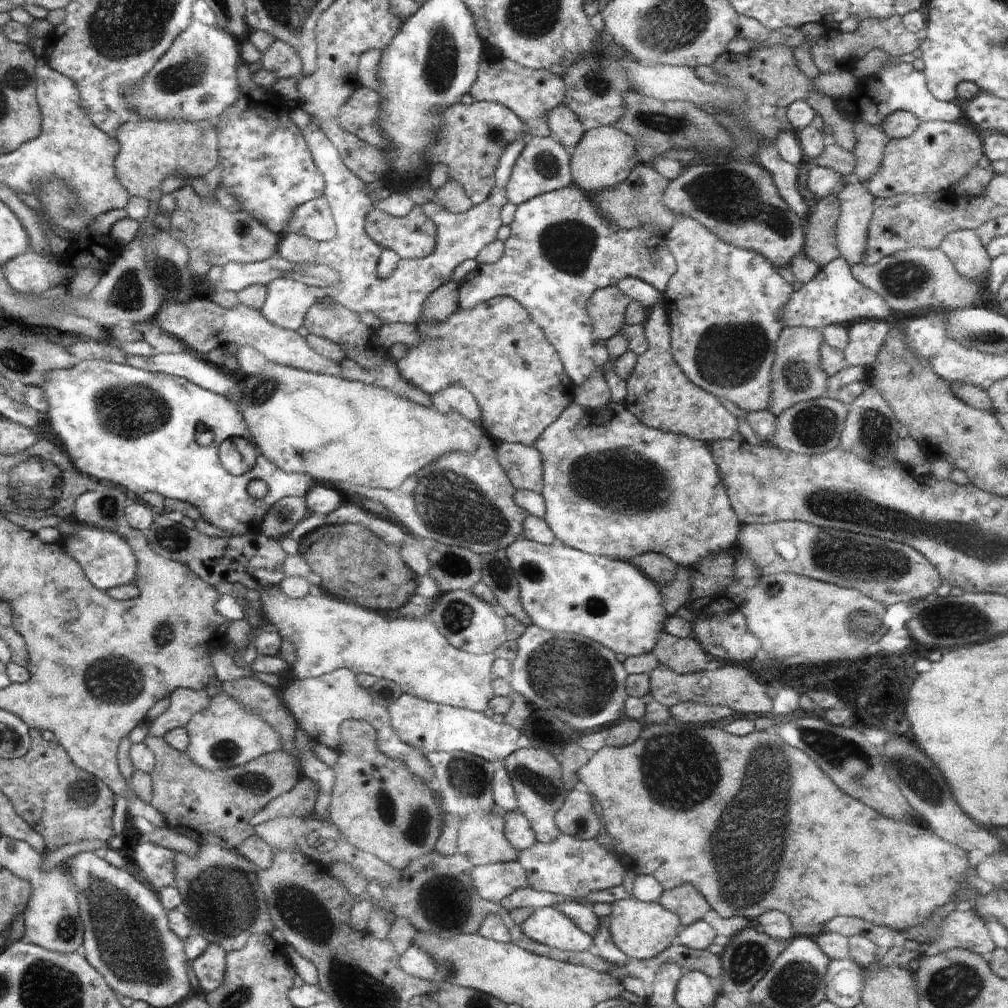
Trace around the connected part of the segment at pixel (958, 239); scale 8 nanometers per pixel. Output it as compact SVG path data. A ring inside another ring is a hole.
M958 229L948 233L940 243L940 248L955 264L957 271L967 279L979 282L979 287L987 289L991 258L979 239L977 231Z

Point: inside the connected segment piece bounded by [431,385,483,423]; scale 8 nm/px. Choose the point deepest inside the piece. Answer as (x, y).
(454, 398)

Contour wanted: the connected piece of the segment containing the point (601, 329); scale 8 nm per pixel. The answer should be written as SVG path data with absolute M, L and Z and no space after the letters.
M616 285L593 292L589 298L588 311L599 339L607 340L620 332L630 302L632 298Z

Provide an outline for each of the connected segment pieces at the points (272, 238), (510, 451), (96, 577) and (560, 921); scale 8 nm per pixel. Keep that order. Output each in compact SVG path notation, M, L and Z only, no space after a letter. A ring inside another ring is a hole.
M189 184L173 191L176 206L168 234L186 244L189 249L189 271L194 277L204 278L214 265L227 262L253 263L269 259L280 244L277 233L266 228L251 212L225 209L218 201L209 205L200 203L199 194Z
M496 443L497 460L516 489L541 493L543 460L537 448L520 443Z
M74 519L69 520L70 523L74 522L74 535L64 537L61 532L61 542L67 544L68 552L74 556L74 560L78 560L78 564L82 564L82 568L86 568L86 576L90 576L90 582L96 588L108 590L108 588L114 588L120 584L127 585L134 582L138 575L138 560L134 548L122 536L94 525L80 524Z
M554 907L535 909L521 927L532 940L561 951L584 952L592 944L592 938L586 931L576 928L575 921Z

